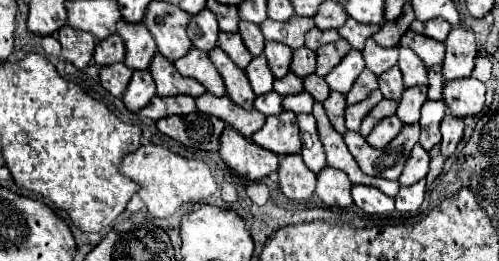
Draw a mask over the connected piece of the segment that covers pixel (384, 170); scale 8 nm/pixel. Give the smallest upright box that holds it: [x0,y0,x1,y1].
[343,124,419,180]

